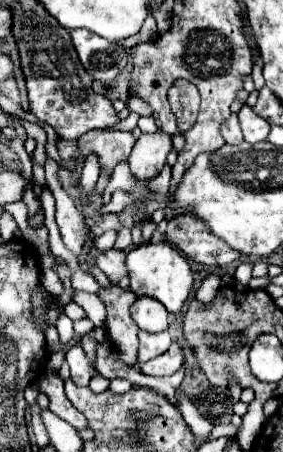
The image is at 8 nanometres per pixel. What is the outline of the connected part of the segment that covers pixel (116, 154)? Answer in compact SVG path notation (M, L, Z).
M114 128L90 130L78 140L78 150L82 158L96 154L100 170L106 170L112 176L116 164L128 160L134 142L136 136L132 132L114 130Z

